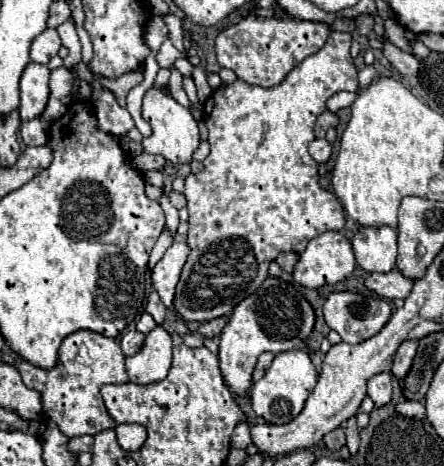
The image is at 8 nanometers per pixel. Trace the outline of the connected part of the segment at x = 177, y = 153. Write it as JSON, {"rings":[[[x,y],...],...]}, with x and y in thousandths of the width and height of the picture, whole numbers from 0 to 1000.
{"rings":[[[363,146],[354,167],[349,167],[349,185],[340,193],[331,193],[327,210],[322,210],[322,253],[336,262],[336,270],[345,275],[345,292],[340,296],[322,296],[322,326],[331,330],[358,330],[367,335],[376,348],[408,356],[408,352],[426,352],[435,339],[435,326],[448,318],[448,275],[444,275],[444,258],[435,253],[435,245],[412,232],[408,223],[399,223],[385,206],[376,206],[363,185],[372,185],[381,172],[381,146]]]}

